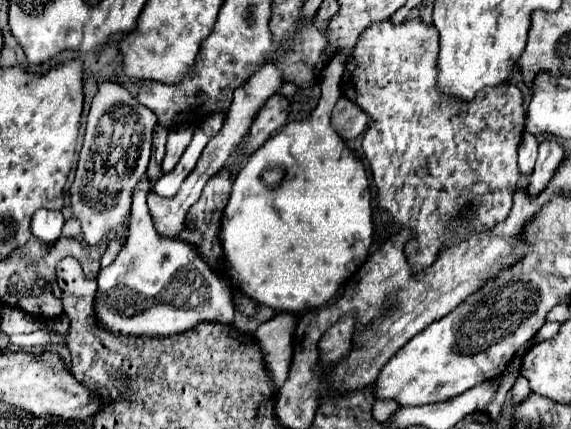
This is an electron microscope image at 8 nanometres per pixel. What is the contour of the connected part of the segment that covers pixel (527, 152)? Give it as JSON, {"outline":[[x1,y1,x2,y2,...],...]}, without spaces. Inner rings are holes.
{"outline":[[524,133,522,143,518,147,518,171,522,175,528,175,534,169,534,161,538,155,538,141,534,135]]}

